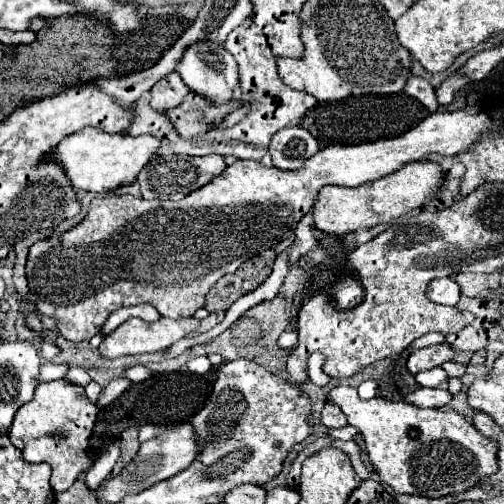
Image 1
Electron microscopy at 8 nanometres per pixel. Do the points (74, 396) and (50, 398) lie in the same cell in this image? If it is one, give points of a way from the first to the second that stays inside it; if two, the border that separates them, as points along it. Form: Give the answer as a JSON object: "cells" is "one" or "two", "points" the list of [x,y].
{"cells":"one","points":[[62,393]]}

